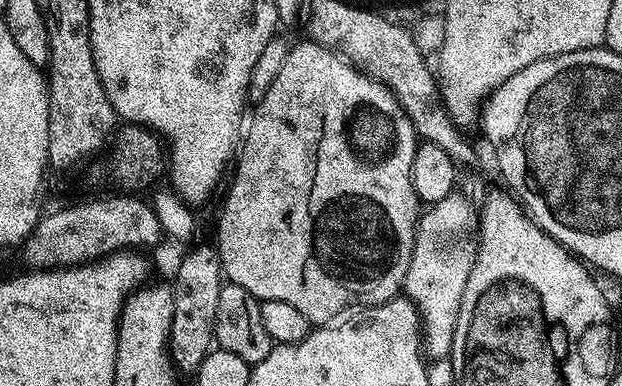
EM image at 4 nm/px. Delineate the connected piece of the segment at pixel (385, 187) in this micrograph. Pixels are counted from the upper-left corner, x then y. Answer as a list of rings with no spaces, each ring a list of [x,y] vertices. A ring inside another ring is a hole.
[[[303,39],[299,45],[290,45],[272,87],[268,87],[264,99],[257,101],[253,108],[254,118],[251,121],[249,118],[245,126],[244,140],[233,166],[234,182],[226,193],[222,214],[218,217],[216,248],[225,280],[229,284],[244,287],[244,291],[248,291],[261,302],[292,303],[292,307],[296,307],[296,311],[307,317],[314,327],[330,321],[336,314],[351,307],[379,305],[399,296],[406,284],[408,263],[414,250],[414,233],[418,229],[420,216],[420,202],[412,187],[412,159],[418,150],[420,138],[394,94],[385,85],[359,73],[349,61],[343,60],[333,50],[326,49],[315,41]]]

